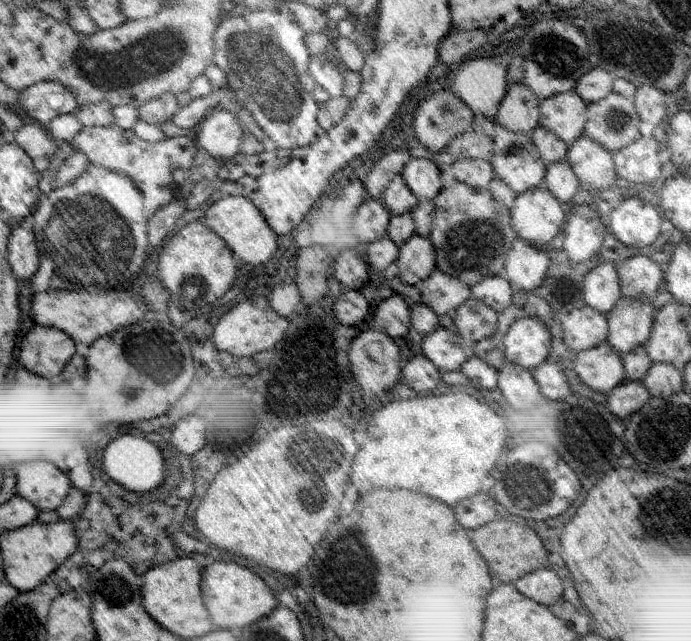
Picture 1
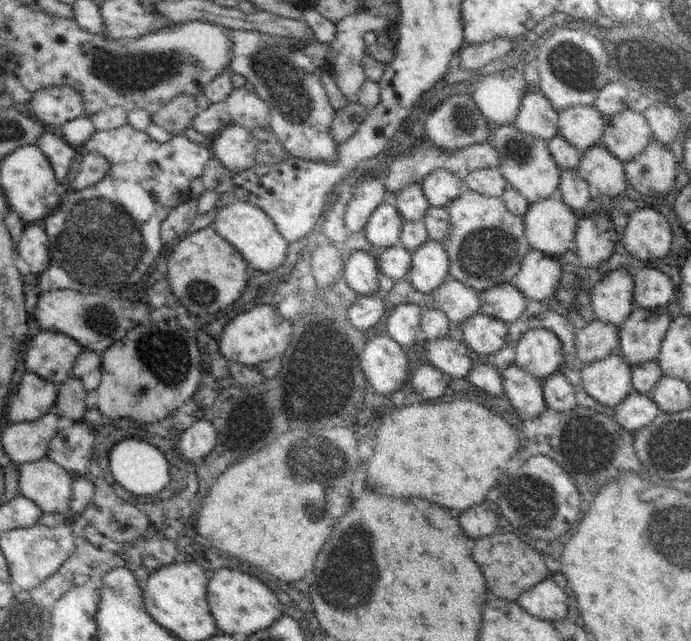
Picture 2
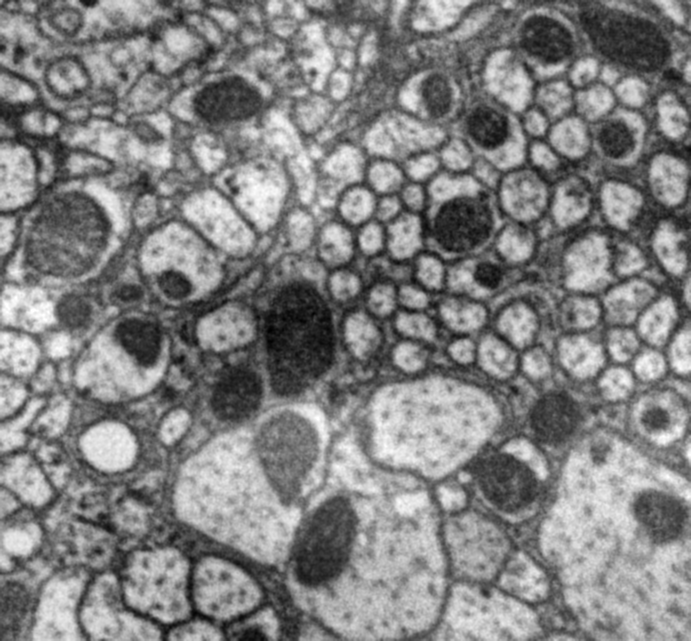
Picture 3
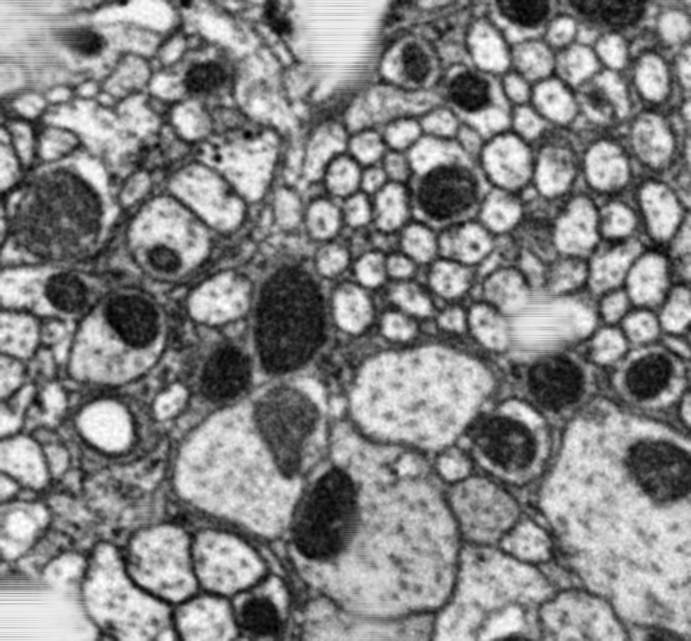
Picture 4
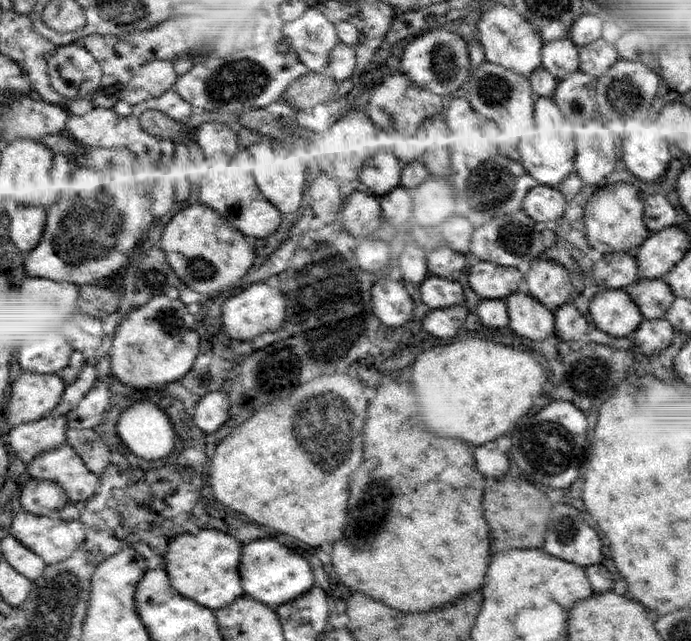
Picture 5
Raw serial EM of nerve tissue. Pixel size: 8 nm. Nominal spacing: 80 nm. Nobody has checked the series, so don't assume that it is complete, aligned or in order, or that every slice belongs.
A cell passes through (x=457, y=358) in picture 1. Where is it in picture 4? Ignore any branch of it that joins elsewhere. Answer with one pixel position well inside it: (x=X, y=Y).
(x=411, y=299)

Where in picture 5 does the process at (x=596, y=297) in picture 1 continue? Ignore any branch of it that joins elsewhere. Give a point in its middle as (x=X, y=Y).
(x=614, y=218)

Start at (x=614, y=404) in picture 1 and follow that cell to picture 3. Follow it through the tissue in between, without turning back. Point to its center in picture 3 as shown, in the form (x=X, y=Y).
(x=617, y=384)

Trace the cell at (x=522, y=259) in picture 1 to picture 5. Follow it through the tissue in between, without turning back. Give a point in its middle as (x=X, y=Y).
(x=546, y=205)

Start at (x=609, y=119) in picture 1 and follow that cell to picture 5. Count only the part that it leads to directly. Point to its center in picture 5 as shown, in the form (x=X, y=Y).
(x=597, y=58)

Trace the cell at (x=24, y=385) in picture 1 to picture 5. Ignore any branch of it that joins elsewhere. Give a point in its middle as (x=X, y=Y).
(x=31, y=396)

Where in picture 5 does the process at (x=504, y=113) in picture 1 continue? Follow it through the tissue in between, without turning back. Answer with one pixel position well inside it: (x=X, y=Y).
(x=508, y=40)

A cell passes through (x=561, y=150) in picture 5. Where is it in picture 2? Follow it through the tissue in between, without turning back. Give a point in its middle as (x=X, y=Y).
(x=552, y=224)

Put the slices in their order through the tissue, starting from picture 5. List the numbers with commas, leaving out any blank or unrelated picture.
5, 3, 4, 2, 1

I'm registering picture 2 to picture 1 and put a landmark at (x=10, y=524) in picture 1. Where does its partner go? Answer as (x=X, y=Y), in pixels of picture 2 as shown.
(x=14, y=524)

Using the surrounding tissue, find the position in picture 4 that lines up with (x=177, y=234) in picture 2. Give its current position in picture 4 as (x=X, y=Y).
(x=136, y=199)

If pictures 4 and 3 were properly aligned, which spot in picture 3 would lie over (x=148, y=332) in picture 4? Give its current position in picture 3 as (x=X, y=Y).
(x=155, y=354)

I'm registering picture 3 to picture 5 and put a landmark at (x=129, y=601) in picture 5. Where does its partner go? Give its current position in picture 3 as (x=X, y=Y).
(x=81, y=612)

